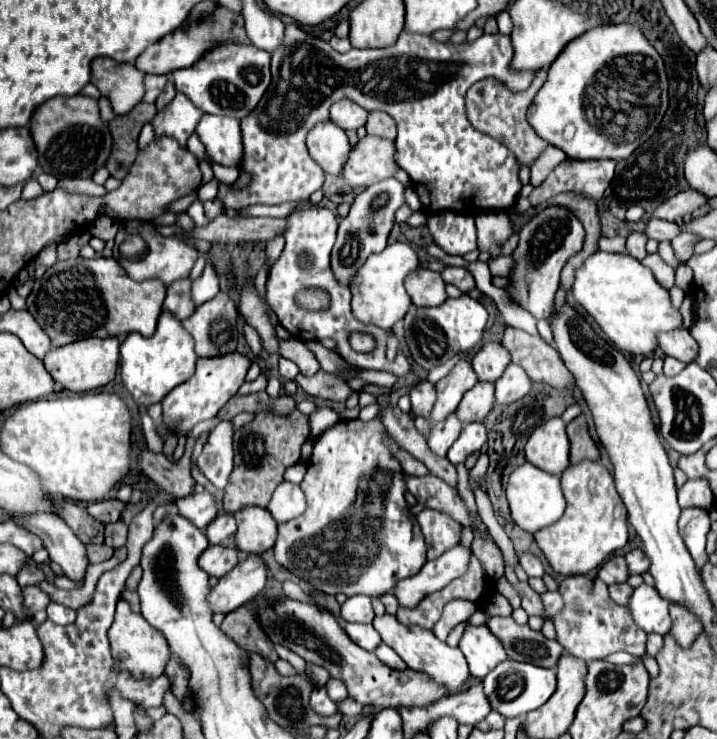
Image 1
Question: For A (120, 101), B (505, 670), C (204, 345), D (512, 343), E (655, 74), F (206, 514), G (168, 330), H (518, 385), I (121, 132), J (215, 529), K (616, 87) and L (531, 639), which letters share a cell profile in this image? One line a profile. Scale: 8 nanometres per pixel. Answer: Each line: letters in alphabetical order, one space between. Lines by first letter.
A
B
C
D
E K
F
G
H
I
J
L

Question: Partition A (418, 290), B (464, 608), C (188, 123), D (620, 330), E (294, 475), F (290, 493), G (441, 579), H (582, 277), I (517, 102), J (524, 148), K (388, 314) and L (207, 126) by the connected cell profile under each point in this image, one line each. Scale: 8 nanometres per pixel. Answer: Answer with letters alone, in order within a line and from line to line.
A
B
C
D H
E
F
G
I J
K
L

